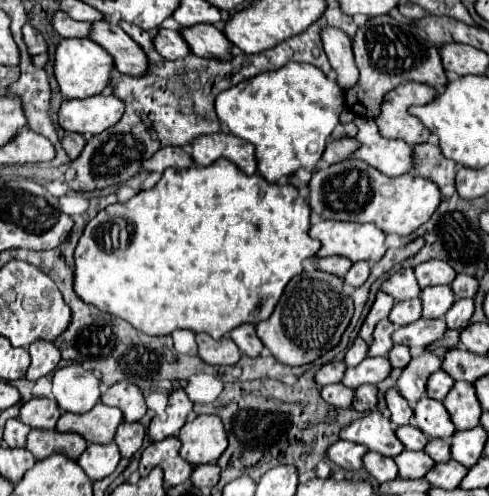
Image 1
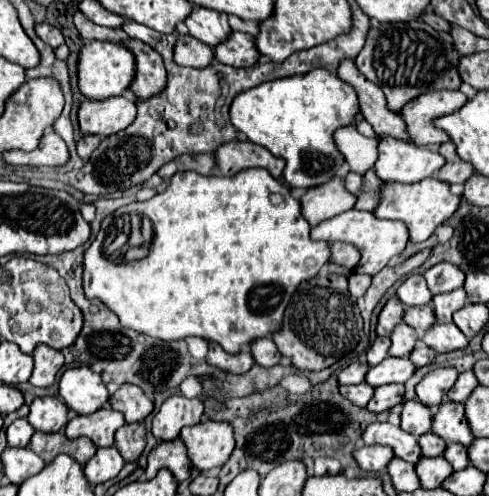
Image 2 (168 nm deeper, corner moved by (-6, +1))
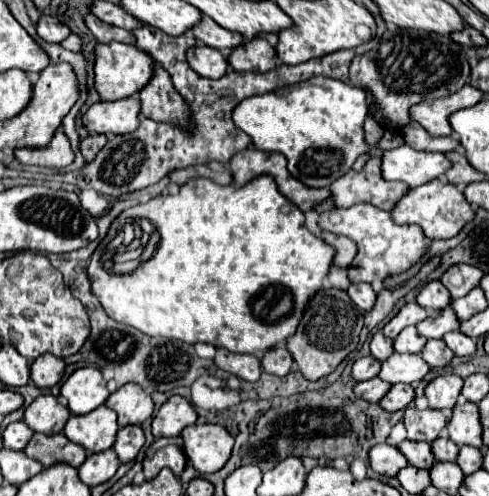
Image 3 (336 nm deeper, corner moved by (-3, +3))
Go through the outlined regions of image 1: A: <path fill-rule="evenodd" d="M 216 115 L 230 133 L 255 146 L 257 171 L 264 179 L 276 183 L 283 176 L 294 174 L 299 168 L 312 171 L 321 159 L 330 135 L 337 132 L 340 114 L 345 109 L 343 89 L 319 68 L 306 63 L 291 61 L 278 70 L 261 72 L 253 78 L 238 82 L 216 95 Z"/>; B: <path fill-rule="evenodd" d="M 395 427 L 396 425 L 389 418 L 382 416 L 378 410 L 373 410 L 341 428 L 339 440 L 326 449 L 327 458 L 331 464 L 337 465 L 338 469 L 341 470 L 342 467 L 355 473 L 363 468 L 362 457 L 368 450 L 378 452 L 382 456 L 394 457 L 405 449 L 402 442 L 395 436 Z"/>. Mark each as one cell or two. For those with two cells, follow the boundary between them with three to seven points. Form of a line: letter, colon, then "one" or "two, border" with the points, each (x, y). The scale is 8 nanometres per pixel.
A: one
B: two, border (339, 439), (359, 443), (368, 449)

